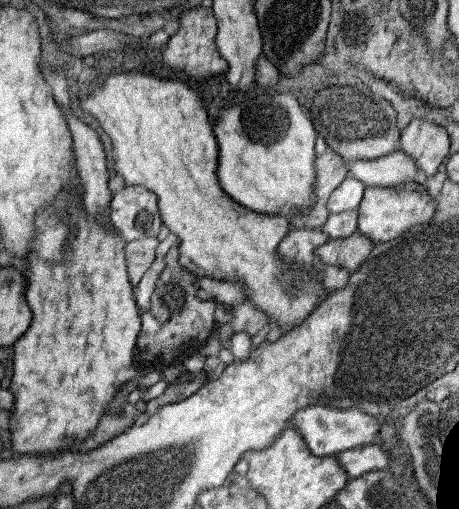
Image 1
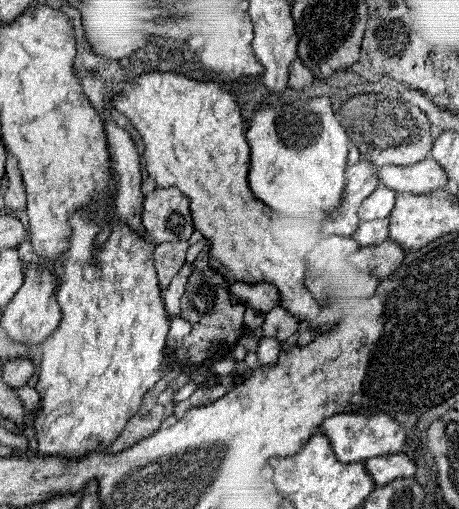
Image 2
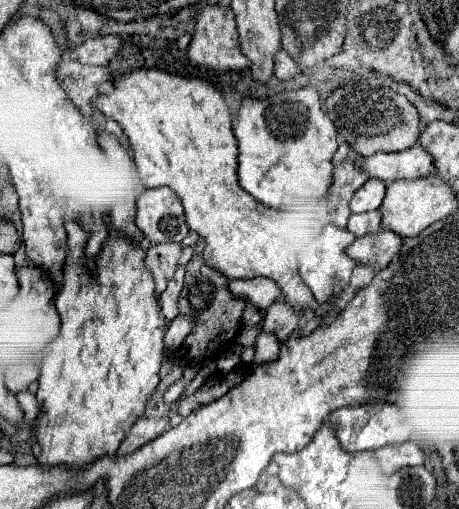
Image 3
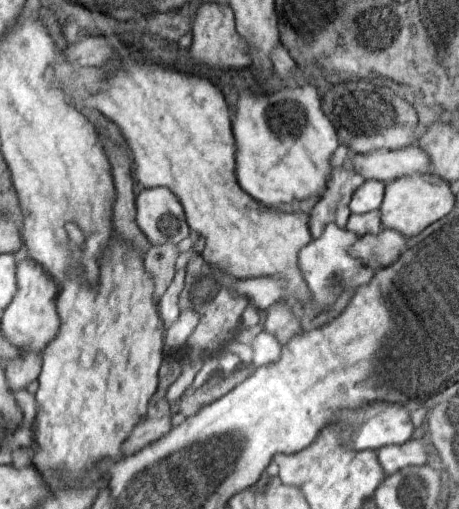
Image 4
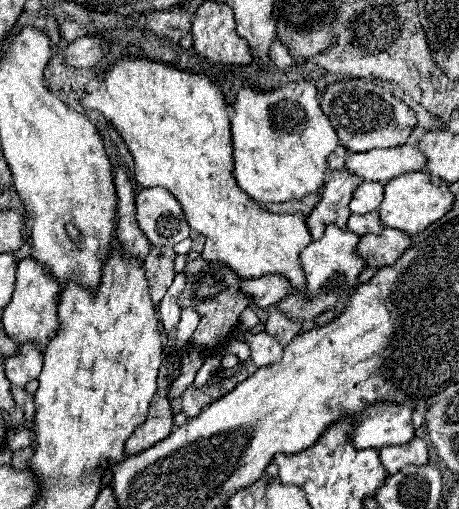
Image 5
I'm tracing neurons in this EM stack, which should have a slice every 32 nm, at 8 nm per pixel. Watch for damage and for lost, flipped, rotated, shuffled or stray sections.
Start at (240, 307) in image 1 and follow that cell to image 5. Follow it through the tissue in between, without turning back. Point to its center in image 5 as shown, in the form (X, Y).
(283, 329)

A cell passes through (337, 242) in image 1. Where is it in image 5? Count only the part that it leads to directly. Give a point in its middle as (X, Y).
(382, 250)

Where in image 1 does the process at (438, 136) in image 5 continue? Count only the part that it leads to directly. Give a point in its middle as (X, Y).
(429, 143)

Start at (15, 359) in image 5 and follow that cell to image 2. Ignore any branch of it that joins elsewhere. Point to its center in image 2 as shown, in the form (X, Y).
(15, 372)

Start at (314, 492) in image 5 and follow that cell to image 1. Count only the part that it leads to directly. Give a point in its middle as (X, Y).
(296, 485)

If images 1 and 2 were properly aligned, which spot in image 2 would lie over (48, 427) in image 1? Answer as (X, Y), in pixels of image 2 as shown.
(74, 427)

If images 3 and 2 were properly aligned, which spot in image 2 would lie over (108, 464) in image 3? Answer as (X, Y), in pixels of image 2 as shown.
(103, 461)

